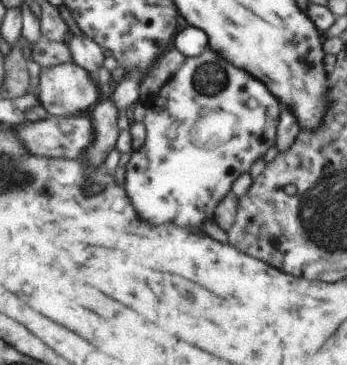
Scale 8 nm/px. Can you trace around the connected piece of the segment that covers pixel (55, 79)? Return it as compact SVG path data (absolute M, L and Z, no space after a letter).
M76 62L61 64L53 67L43 67L40 75L40 100L50 114L58 117L72 116L72 114L88 113L92 106L102 100L101 85L93 75Z

